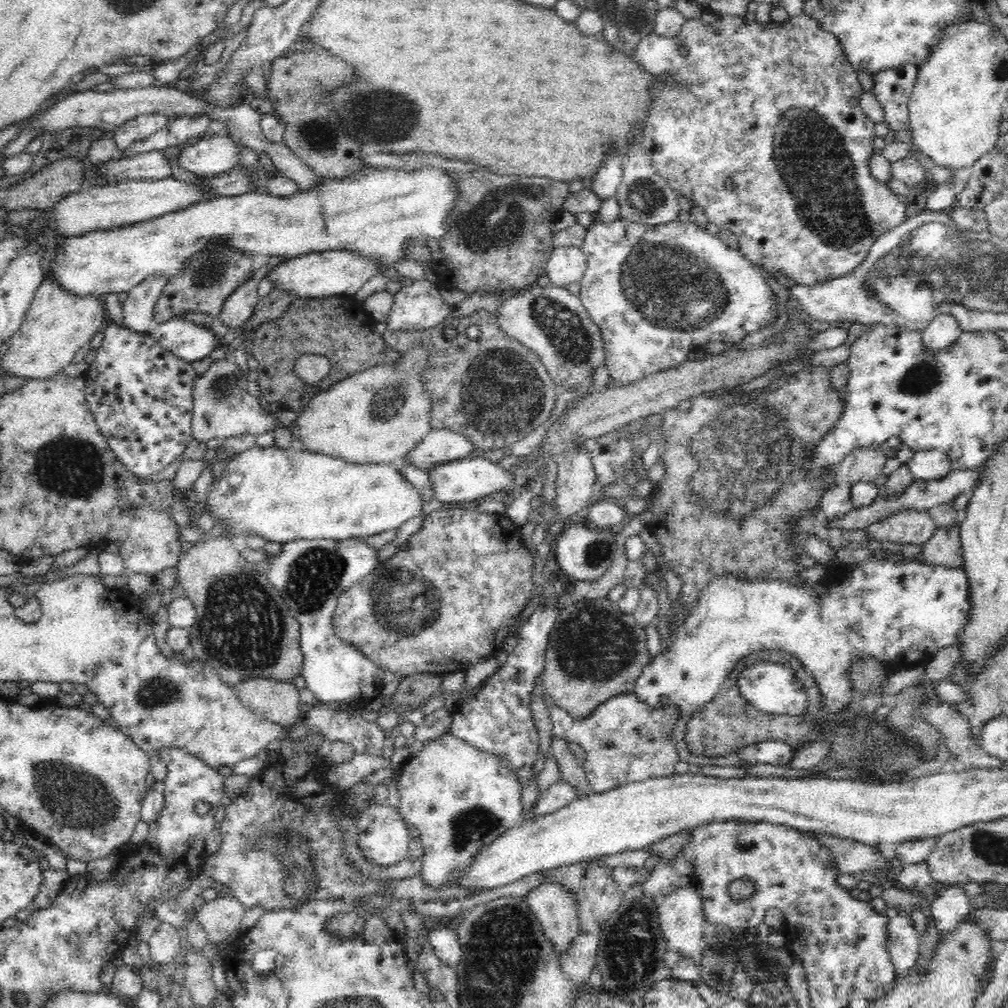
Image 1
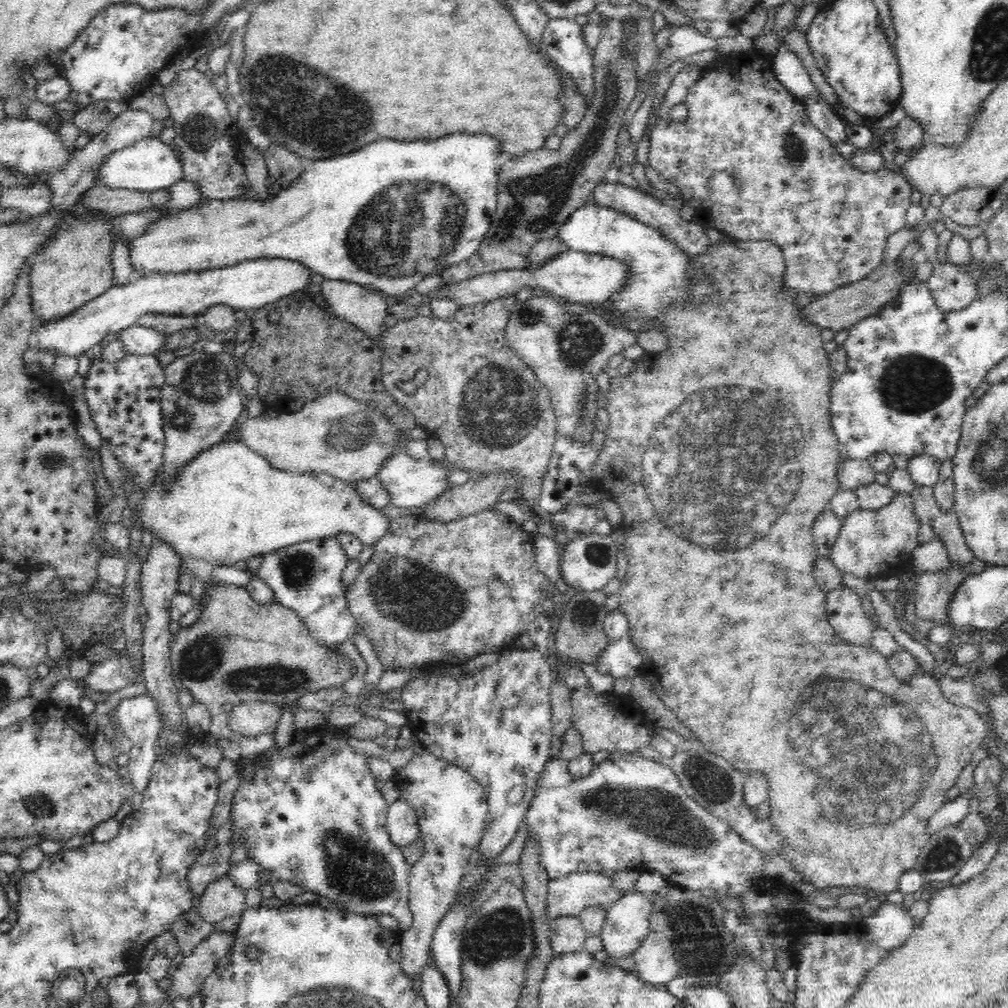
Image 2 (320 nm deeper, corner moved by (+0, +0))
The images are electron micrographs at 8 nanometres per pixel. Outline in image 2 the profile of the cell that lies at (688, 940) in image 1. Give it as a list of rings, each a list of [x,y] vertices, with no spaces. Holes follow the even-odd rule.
[[[651,930],[632,953],[632,957],[636,964],[636,974],[643,981],[668,984],[679,975],[674,943],[664,932]]]

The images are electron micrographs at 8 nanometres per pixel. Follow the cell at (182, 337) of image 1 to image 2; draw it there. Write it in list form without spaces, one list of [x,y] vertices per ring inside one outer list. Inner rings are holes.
[[[134,323],[133,326],[121,331],[118,338],[122,341],[127,353],[157,355],[166,346],[166,340],[169,336],[161,330],[139,326],[138,323]]]

